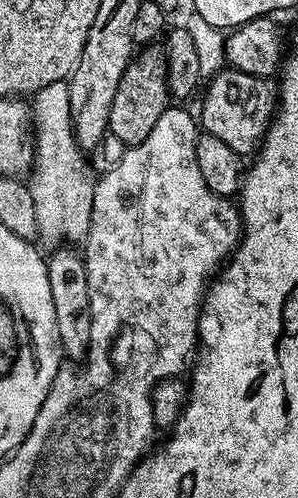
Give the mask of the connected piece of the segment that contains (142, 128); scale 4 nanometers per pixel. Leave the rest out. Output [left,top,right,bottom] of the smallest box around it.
[109,47,171,147]

